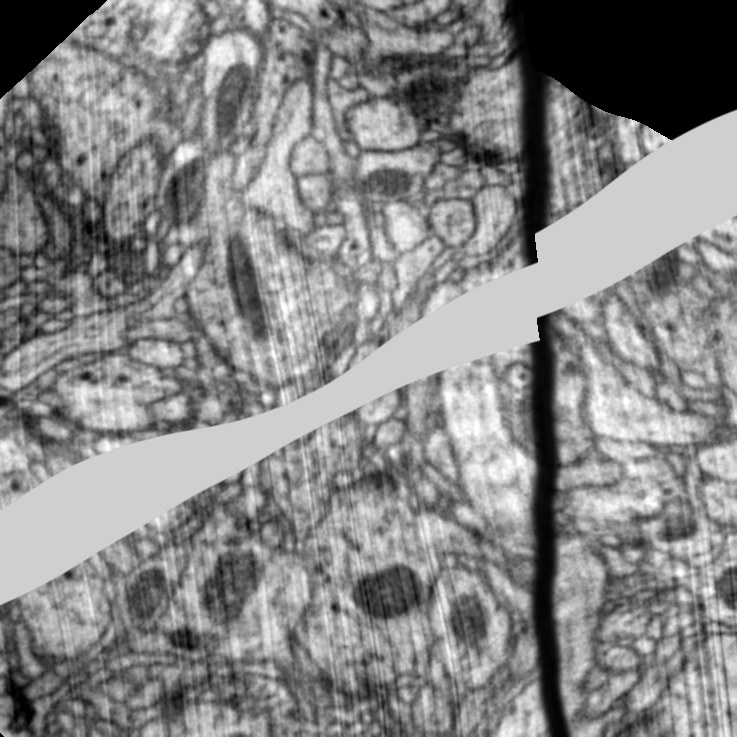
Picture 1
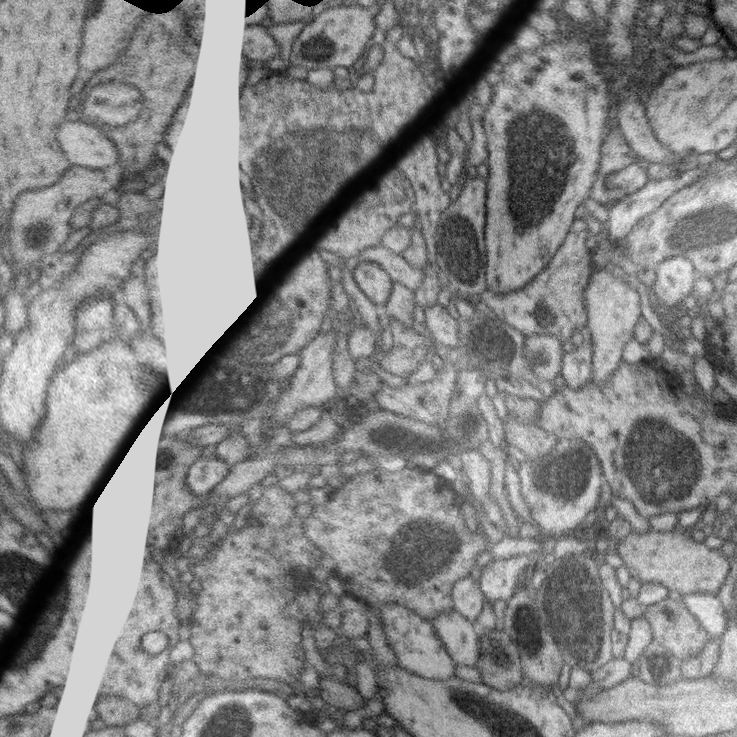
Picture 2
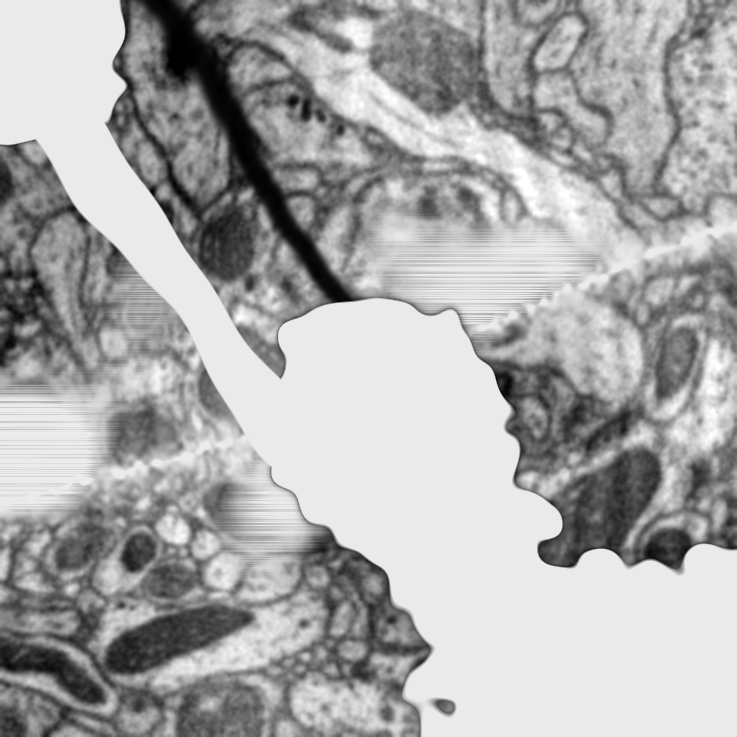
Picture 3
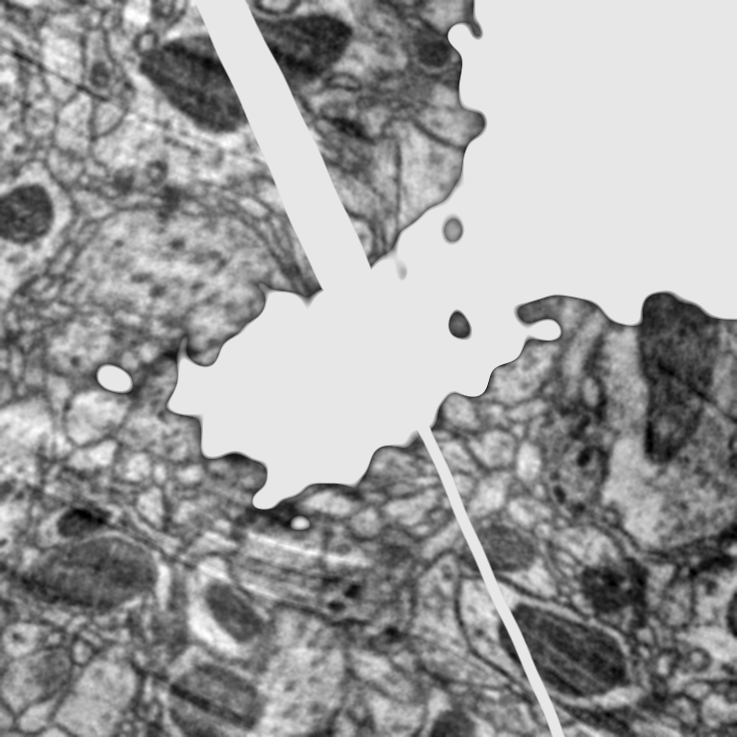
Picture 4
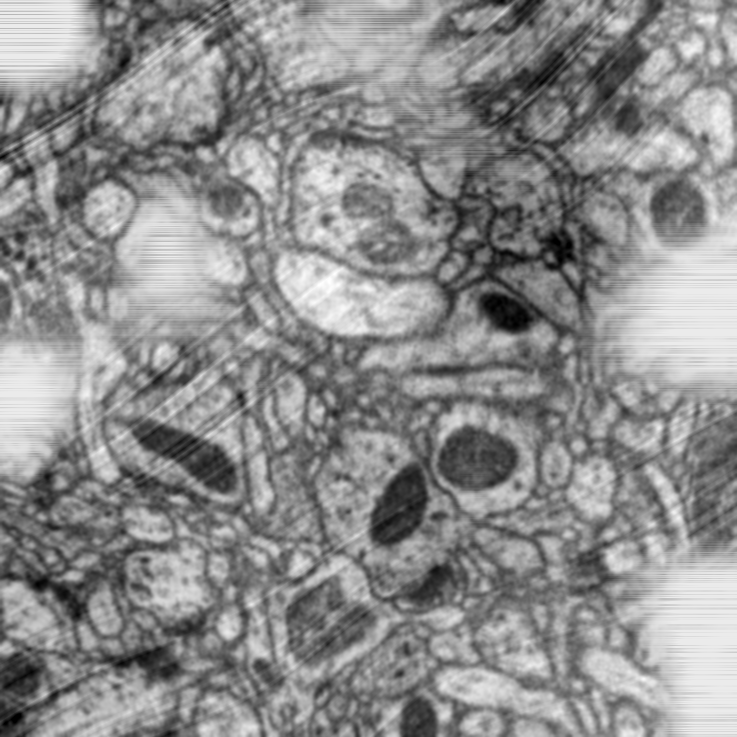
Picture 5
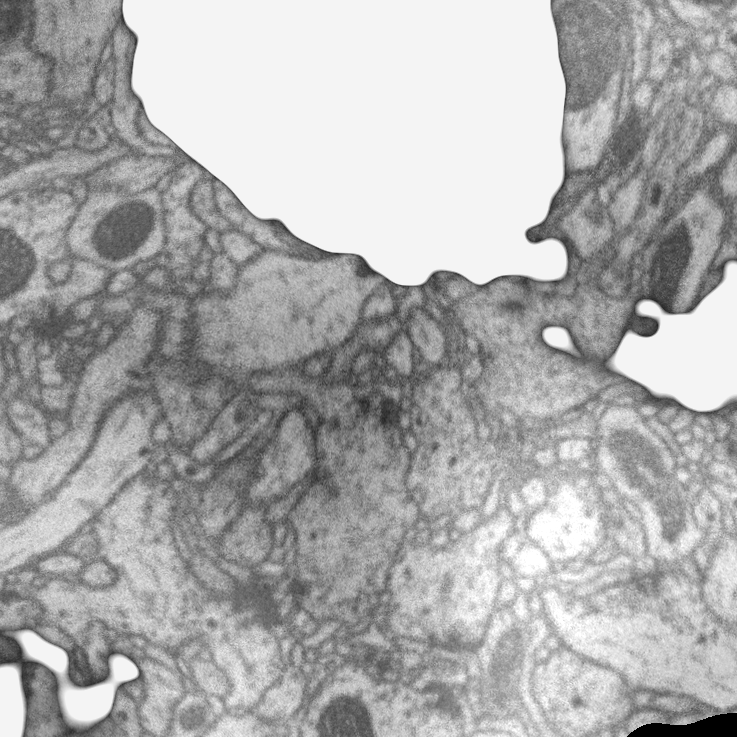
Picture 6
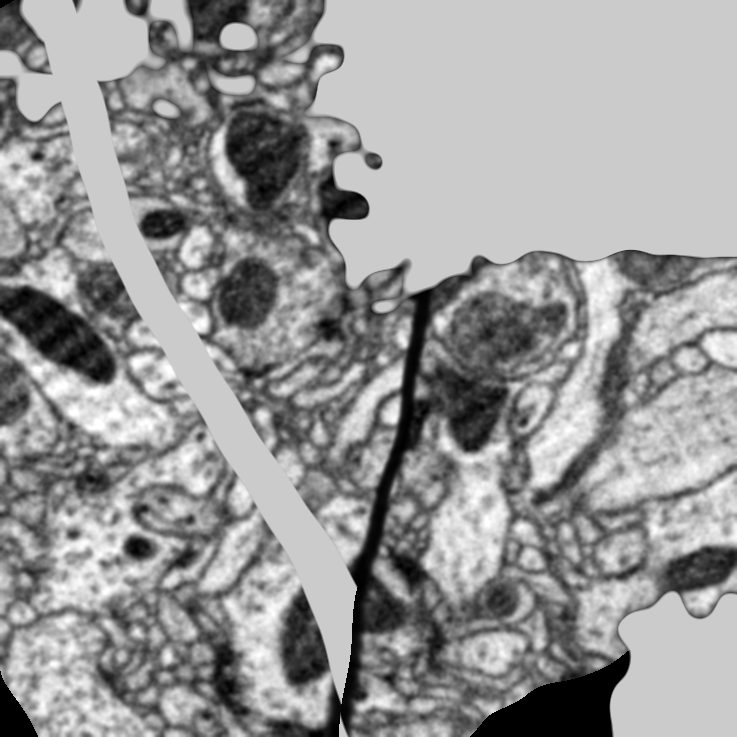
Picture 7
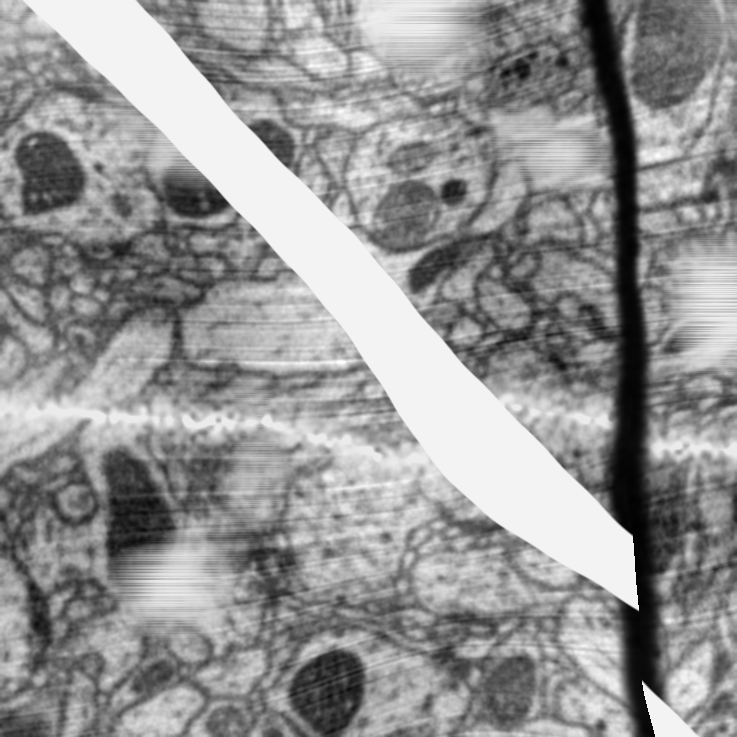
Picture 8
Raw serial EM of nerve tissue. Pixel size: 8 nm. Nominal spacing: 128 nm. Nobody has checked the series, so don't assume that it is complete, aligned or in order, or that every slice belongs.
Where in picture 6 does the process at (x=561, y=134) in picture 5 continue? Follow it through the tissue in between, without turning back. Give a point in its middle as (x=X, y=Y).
(x=127, y=103)

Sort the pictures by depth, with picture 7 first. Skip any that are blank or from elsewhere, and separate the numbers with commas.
7, 3, 2, 4, 8, 6, 1, 5

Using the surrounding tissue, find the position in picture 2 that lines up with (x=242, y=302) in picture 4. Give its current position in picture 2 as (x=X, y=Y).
(x=276, y=545)

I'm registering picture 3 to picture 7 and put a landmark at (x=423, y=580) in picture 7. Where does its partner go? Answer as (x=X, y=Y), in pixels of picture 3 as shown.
(x=624, y=427)

